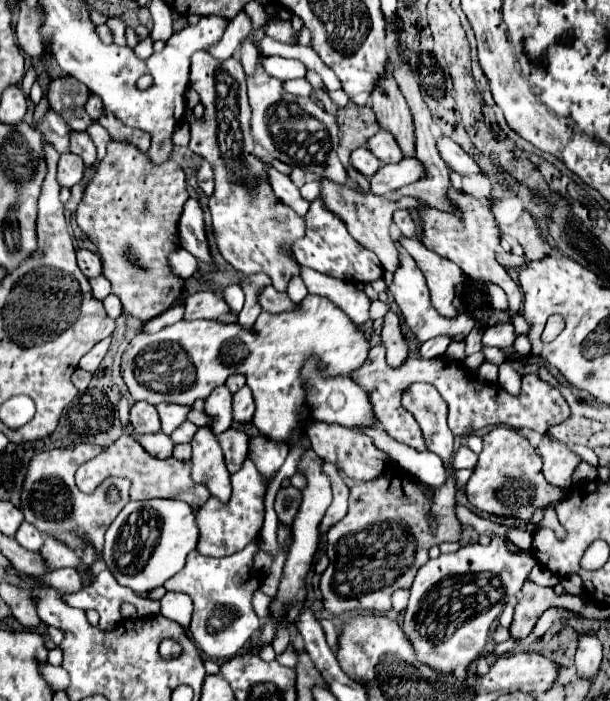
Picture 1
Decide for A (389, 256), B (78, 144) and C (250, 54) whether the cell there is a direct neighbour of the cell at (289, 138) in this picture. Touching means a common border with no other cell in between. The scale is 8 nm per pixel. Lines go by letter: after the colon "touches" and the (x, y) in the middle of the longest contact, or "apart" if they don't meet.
A: touches (331, 181)
B: apart
C: touches (253, 72)

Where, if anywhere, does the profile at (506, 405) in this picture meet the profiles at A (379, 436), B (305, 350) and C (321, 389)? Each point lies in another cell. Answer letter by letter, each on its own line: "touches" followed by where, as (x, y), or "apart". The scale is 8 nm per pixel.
A: touches (400, 441)
B: touches (363, 361)
C: touches (367, 398)

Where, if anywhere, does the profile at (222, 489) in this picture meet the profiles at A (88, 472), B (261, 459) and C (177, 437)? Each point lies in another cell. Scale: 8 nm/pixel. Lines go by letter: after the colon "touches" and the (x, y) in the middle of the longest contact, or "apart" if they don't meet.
A: touches (195, 482)
B: apart
C: touches (194, 435)

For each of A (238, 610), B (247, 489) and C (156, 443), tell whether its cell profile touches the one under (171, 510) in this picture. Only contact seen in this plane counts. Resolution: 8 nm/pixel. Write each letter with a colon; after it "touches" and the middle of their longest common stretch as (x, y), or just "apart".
A: touches (181, 568)
B: touches (197, 529)
C: apart

